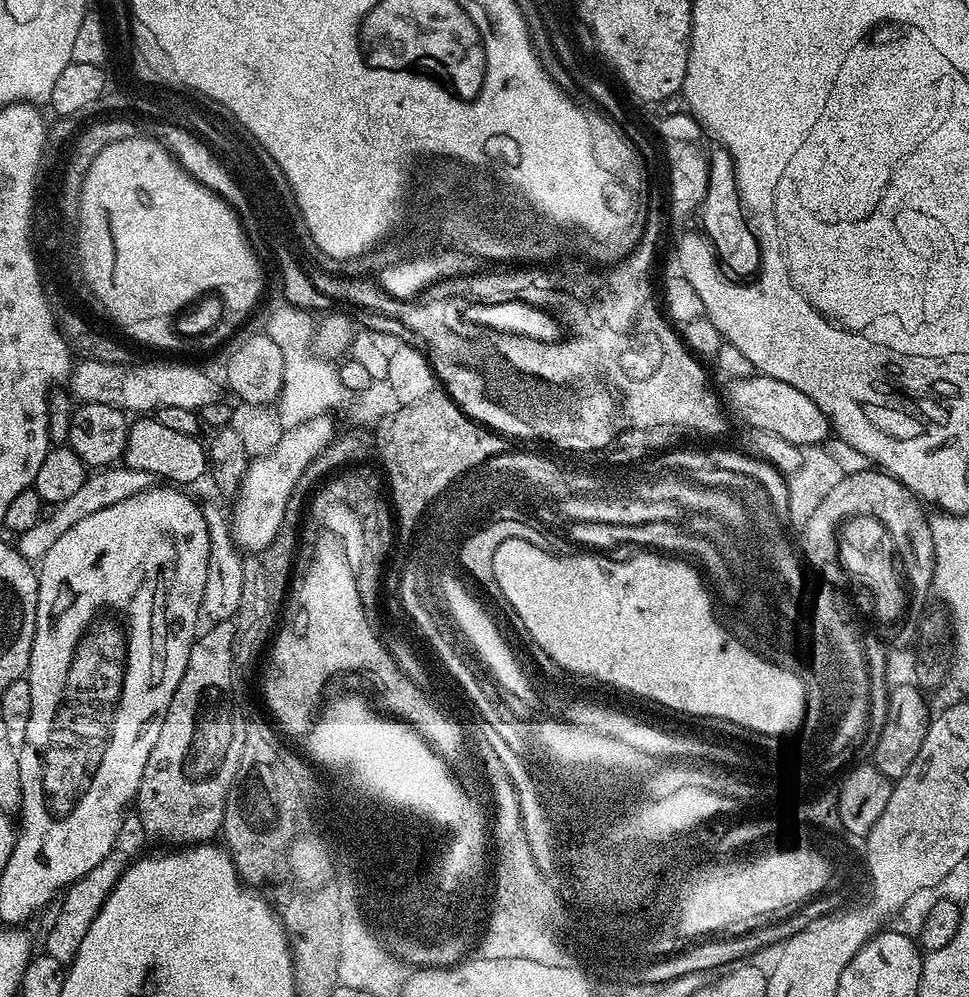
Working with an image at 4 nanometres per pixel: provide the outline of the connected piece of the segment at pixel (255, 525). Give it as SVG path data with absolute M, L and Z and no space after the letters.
M325 414L303 420L300 424L292 424L289 432L280 432L280 440L269 453L255 457L249 463L235 492L232 512L230 511L232 541L237 548L248 554L261 554L275 541L275 535L286 514L286 504L299 476L334 438L332 418Z

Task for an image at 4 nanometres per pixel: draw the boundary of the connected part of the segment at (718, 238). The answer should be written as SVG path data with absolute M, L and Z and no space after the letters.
M717 147L715 151L716 153L711 153L710 156L708 189L705 192L703 205L699 209L698 216L702 221L703 235L708 237L708 241L712 243L712 248L718 250L719 256L728 259L731 275L737 276L740 272L750 272L748 260L755 261L759 257L760 243L756 240L756 235L750 230L748 219L744 217L744 210L740 207L734 162L729 160L725 148Z

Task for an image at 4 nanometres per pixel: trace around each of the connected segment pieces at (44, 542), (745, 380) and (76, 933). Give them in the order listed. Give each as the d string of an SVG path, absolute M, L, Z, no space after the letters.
M109 466L93 471L70 498L58 504L55 515L40 520L34 526L30 526L30 530L19 533L17 540L20 541L15 541L14 546L22 554L22 558L39 562L43 560L46 550L50 550L50 546L54 546L54 542L58 542L58 538L62 538L62 534L70 530L70 526L82 522L82 518L90 518L90 514L98 514L98 510L106 510L114 506L114 502L122 502L125 498L134 498L134 494L142 494L153 487L153 484L154 477L146 470L134 470L127 466Z
M759 374L729 379L727 384L727 407L729 409L732 407L733 410L745 420L744 424L747 425L747 427L769 431L770 434L776 434L780 438L784 438L788 442L799 446L820 443L820 445L823 445L825 441L829 439L830 425L828 420L822 414L822 410L818 410L818 406L814 406L814 402L810 402L810 398L806 398L806 394L802 394L802 390L794 390L794 386L790 386L786 382L778 382L778 378L770 378L769 376L762 376Z
M122 846L114 848L110 854L103 859L103 862L90 870L72 885L65 889L61 900L60 908L54 924L51 926L46 938L45 953L64 965L69 965L77 954L78 948L82 944L82 939L89 932L90 923L97 917L98 910L105 904L110 890L117 884L118 878L123 874L132 854L122 849Z

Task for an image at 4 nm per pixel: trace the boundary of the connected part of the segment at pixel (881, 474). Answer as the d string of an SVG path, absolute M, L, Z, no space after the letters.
M870 466L858 474L844 475L838 486L834 486L818 502L818 506L814 507L810 518L799 525L798 532L804 535L804 540L838 540L841 525L856 516L873 516L885 528L891 547L893 544L900 555L899 567L904 567L903 579L910 593L911 611L916 611L916 614L923 613L930 604L928 595L931 592L933 595L934 592L936 555L934 538L930 534L929 513L920 497L915 496L905 484L898 482L898 478L894 478L889 472Z

